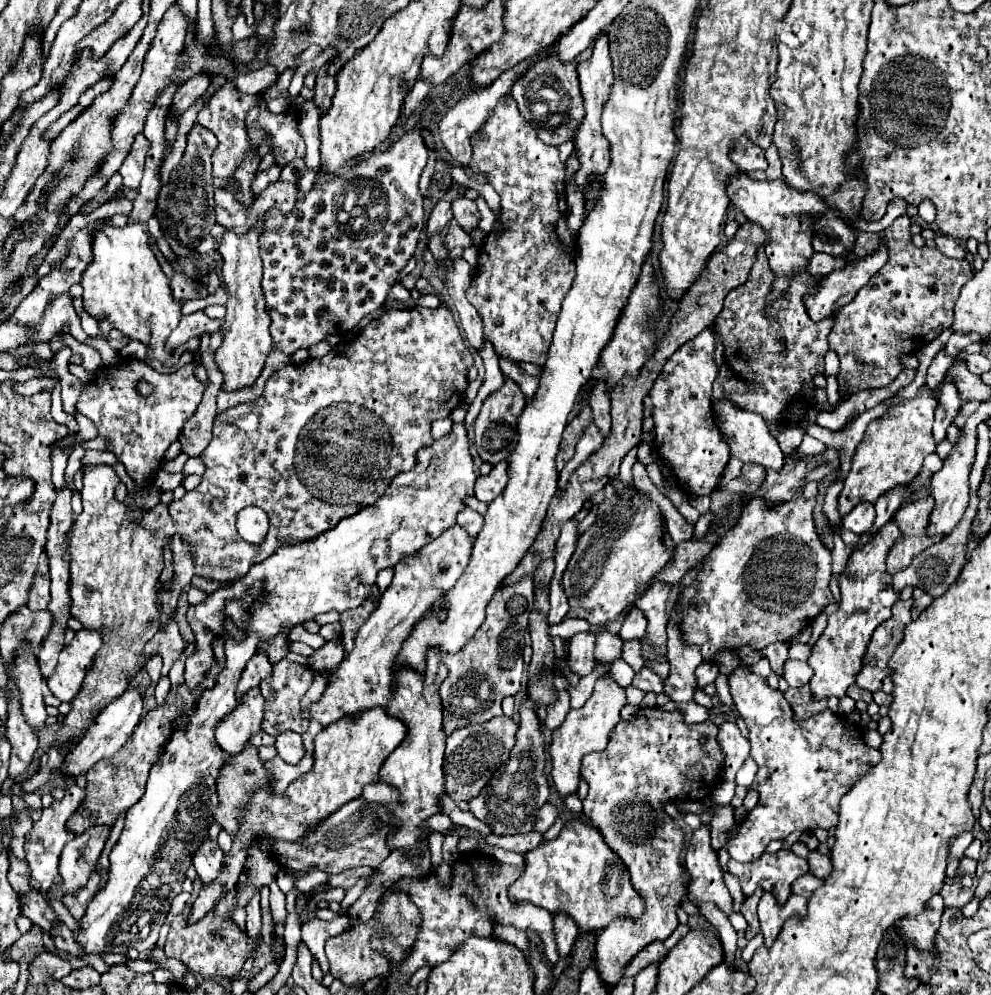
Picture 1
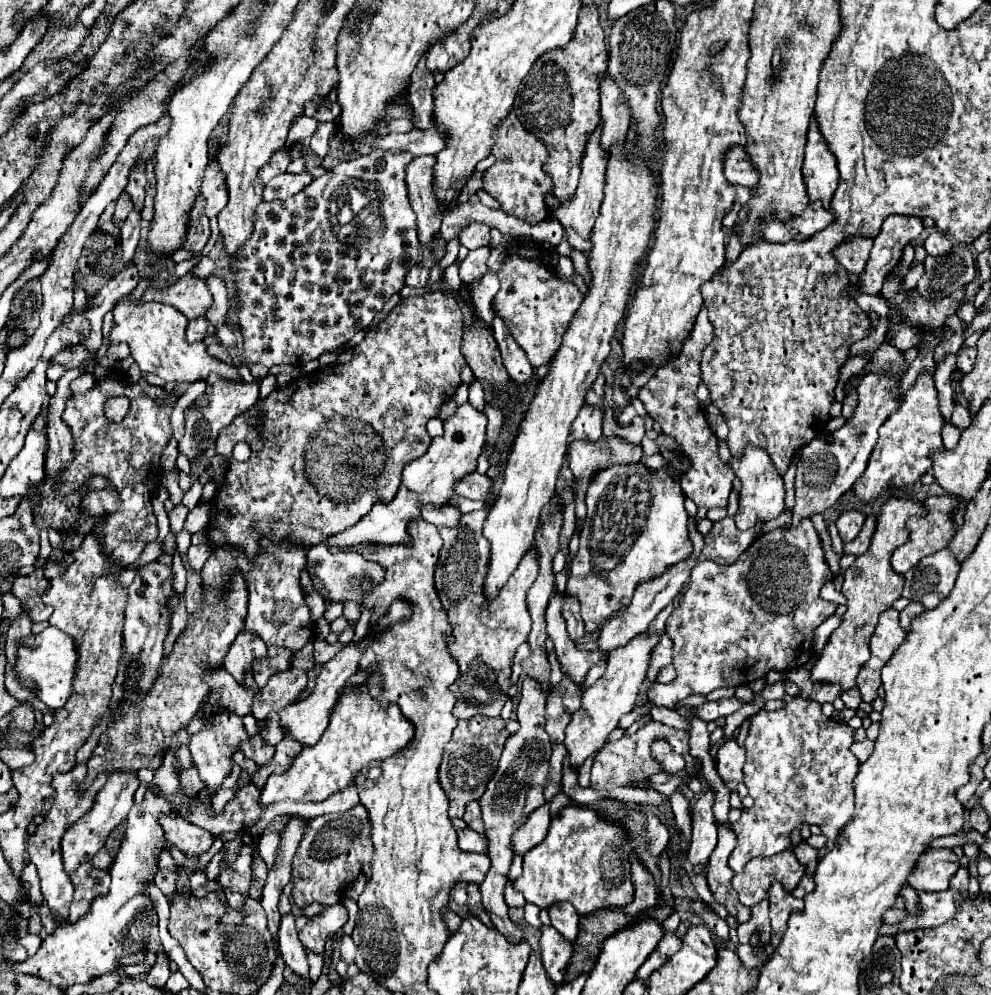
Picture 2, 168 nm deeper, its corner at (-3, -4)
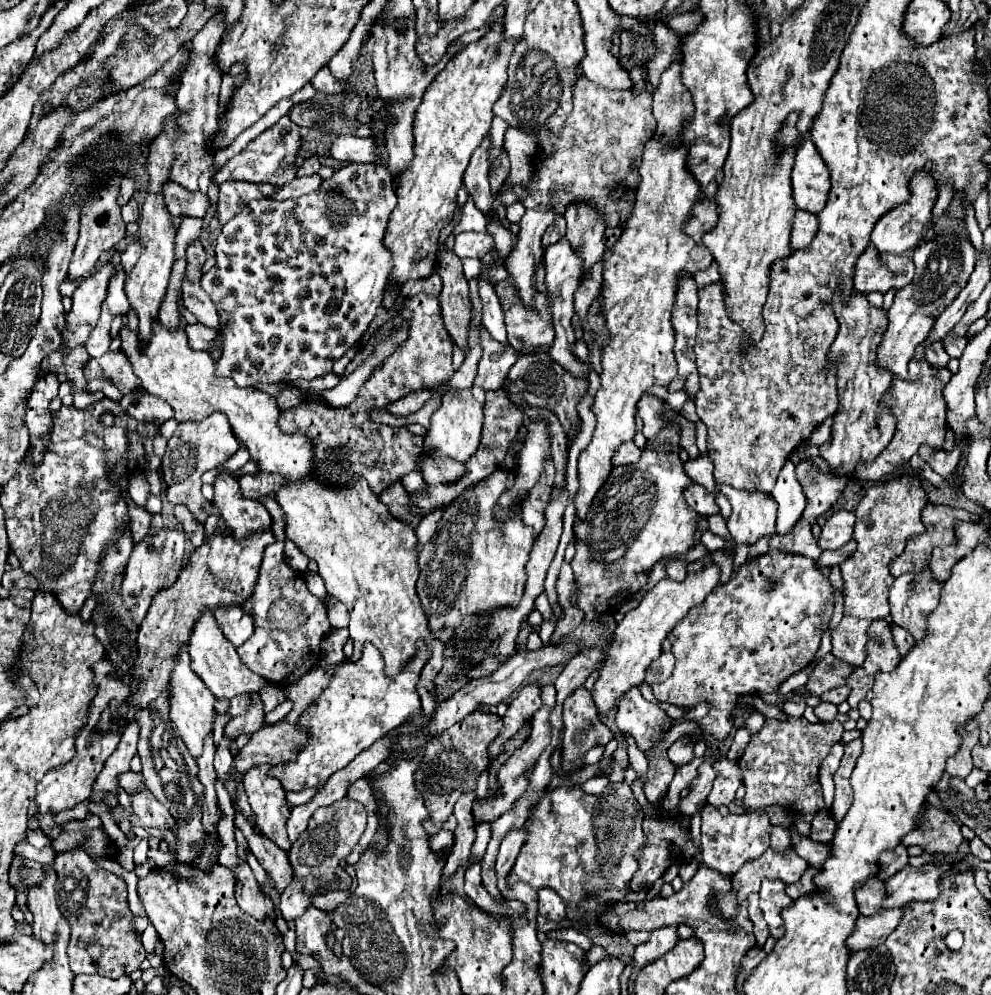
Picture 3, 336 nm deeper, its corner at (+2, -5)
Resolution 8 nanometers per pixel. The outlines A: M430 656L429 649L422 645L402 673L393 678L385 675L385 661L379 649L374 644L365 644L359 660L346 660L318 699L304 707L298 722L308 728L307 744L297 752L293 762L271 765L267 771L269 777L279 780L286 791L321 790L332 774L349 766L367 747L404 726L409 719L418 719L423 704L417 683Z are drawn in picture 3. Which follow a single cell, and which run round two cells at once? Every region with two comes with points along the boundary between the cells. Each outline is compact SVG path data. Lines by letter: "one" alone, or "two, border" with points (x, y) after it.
A: one

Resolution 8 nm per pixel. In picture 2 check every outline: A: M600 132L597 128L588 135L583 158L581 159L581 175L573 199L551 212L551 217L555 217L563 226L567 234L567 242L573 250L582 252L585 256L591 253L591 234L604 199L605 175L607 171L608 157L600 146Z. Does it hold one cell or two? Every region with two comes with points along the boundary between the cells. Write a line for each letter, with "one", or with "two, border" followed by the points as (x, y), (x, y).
A: one

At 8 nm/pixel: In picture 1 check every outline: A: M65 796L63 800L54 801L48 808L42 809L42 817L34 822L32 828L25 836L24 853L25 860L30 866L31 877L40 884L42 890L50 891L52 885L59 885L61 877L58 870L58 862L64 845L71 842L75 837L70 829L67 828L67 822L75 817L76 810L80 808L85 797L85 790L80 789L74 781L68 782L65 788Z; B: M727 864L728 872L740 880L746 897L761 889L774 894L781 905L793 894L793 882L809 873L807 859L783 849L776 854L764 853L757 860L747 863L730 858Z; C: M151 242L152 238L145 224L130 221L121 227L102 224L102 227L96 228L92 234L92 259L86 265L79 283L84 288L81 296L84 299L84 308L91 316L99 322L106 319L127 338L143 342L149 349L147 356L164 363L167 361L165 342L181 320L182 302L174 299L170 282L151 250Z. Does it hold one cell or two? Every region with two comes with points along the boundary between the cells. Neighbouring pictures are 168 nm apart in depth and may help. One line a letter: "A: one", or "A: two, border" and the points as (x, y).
A: one
B: one
C: one

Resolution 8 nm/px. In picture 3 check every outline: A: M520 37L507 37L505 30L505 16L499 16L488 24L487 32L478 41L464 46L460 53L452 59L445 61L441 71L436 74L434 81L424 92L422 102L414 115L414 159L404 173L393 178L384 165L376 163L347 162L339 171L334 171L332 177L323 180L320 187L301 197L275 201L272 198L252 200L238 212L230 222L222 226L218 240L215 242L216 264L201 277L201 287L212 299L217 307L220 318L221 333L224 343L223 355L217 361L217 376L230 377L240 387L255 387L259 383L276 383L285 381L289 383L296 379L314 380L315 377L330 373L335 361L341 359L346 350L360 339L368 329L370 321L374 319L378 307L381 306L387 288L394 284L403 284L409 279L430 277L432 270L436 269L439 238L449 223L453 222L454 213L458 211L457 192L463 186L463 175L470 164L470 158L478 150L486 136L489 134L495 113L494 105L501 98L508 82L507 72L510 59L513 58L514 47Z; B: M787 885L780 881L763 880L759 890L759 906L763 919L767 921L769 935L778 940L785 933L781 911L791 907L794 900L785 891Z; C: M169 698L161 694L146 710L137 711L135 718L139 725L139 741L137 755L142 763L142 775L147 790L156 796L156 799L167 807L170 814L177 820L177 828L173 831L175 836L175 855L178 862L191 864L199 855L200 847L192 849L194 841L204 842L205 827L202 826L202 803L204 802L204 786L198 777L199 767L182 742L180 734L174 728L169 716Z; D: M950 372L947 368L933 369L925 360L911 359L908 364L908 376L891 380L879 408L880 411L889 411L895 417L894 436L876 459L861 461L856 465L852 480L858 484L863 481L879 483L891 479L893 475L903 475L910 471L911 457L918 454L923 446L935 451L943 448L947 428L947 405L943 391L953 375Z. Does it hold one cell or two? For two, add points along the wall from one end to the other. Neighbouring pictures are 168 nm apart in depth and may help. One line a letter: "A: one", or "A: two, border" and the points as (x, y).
A: two, border (393, 178), (397, 200), (383, 234), (383, 242), (393, 261), (390, 286)
B: one
C: one
D: one

